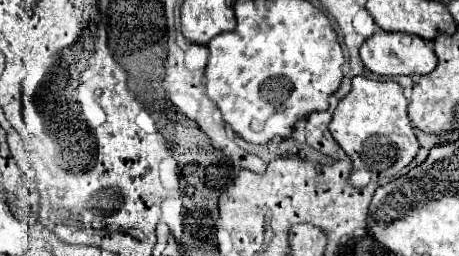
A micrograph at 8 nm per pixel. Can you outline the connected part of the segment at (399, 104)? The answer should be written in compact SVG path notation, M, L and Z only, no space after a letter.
M354 77L352 79L352 91L340 101L340 105L334 111L332 123L328 125L332 137L336 139L336 143L344 149L344 153L352 159L352 175L350 175L350 183L356 187L364 187L368 183L386 183L388 179L392 179L394 175L398 175L414 157L418 151L418 141L414 135L414 129L410 125L408 119L408 99L404 95L404 89L394 83L394 81L372 81L366 77Z

